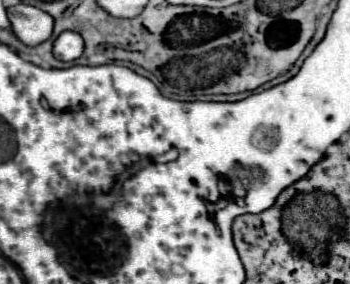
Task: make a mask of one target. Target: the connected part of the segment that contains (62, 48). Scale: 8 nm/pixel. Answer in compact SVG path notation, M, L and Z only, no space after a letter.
M62 32L54 40L54 56L64 62L72 62L80 58L84 52L84 40L78 32Z

